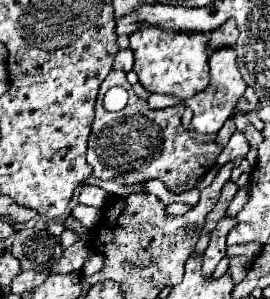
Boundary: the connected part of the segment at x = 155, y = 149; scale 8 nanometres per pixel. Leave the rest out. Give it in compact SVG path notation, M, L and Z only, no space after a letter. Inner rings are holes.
M111 71L111 75L103 81L101 89L99 89L99 99L97 99L97 105L95 105L95 119L93 119L93 129L91 129L91 135L89 135L89 149L87 149L87 161L89 165L93 167L93 177L97 179L117 179L117 181L123 181L123 183L129 183L129 185L135 185L135 183L145 183L149 179L161 179L165 183L165 187L173 193L183 193L183 191L189 191L195 187L195 183L217 163L217 157L221 155L223 147L217 143L217 141L197 141L193 139L181 125L181 115L183 115L185 107L183 105L175 105L175 107L167 107L167 109L149 109L147 101L139 99L133 91L133 87L127 83L125 79L125 71ZM115 85L121 85L129 91L129 101L127 105L117 111L117 113L109 113L105 107L103 107L103 97L107 93L107 89L115 87Z

